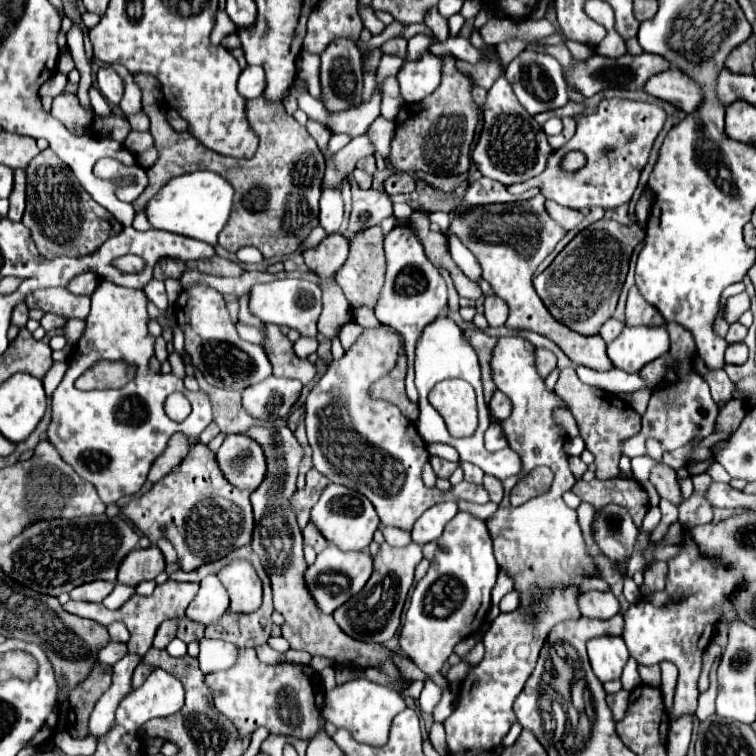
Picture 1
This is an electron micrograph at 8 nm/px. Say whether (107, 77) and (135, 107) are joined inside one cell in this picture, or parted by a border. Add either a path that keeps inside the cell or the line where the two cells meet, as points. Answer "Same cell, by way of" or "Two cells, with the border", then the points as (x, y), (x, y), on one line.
Two cells, with the border (111, 65), (115, 70), (117, 70), (118, 75), (121, 75), (121, 78), (125, 81), (125, 93), (122, 97), (122, 100), (120, 101), (119, 106)

